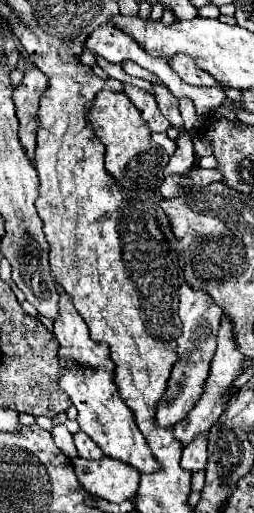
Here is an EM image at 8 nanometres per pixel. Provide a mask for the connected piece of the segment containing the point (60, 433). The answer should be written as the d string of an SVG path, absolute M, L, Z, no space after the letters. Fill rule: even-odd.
M55 424L55 428L51 430L51 436L53 436L55 444L61 448L61 452L69 460L73 460L77 456L77 450L75 450L75 444L73 444L73 436L71 436L71 432L63 424Z

